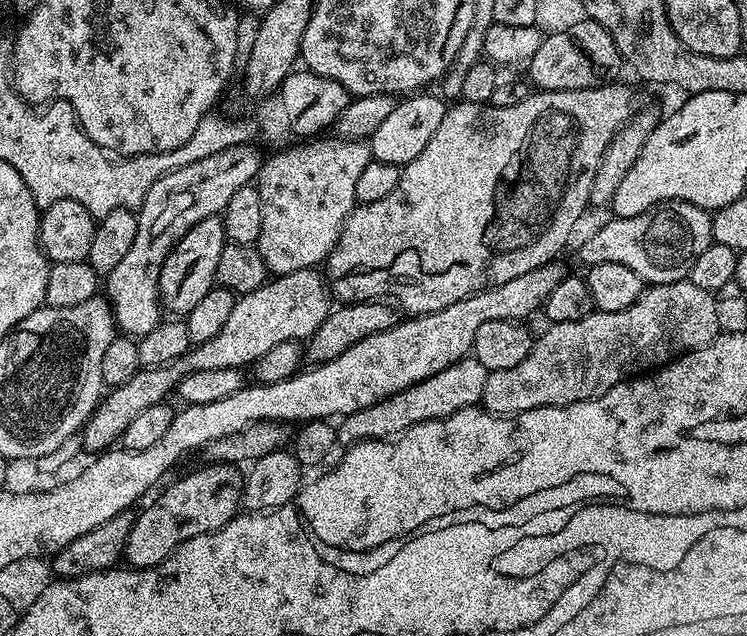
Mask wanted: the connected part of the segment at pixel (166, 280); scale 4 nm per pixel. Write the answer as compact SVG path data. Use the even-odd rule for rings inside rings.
M211 216L198 222L178 241L176 247L164 260L164 265L160 271L160 303L167 311L168 308L172 311L169 313L180 318L187 317L188 312L194 310L194 306L198 306L198 302L202 302L202 298L206 298L206 294L216 284L218 258L222 258L225 243L224 221L220 216Z

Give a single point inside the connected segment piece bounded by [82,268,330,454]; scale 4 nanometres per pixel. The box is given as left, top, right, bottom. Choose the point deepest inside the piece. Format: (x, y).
(290, 307)

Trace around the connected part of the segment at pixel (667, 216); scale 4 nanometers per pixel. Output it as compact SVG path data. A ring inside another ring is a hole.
M669 200L655 204L634 218L608 218L608 221L580 248L584 266L618 262L634 270L645 285L673 284L689 275L692 264L713 243L712 216L696 204Z

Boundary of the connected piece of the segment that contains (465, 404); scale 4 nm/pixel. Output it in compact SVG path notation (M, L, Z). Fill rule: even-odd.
M464 356L458 362L446 366L446 370L438 370L438 374L406 390L395 392L392 396L379 400L377 404L343 417L336 428L337 441L341 445L351 446L362 440L387 440L422 422L441 420L463 408L475 408L480 404L488 374L486 366L482 366L482 362L478 362L475 356Z

